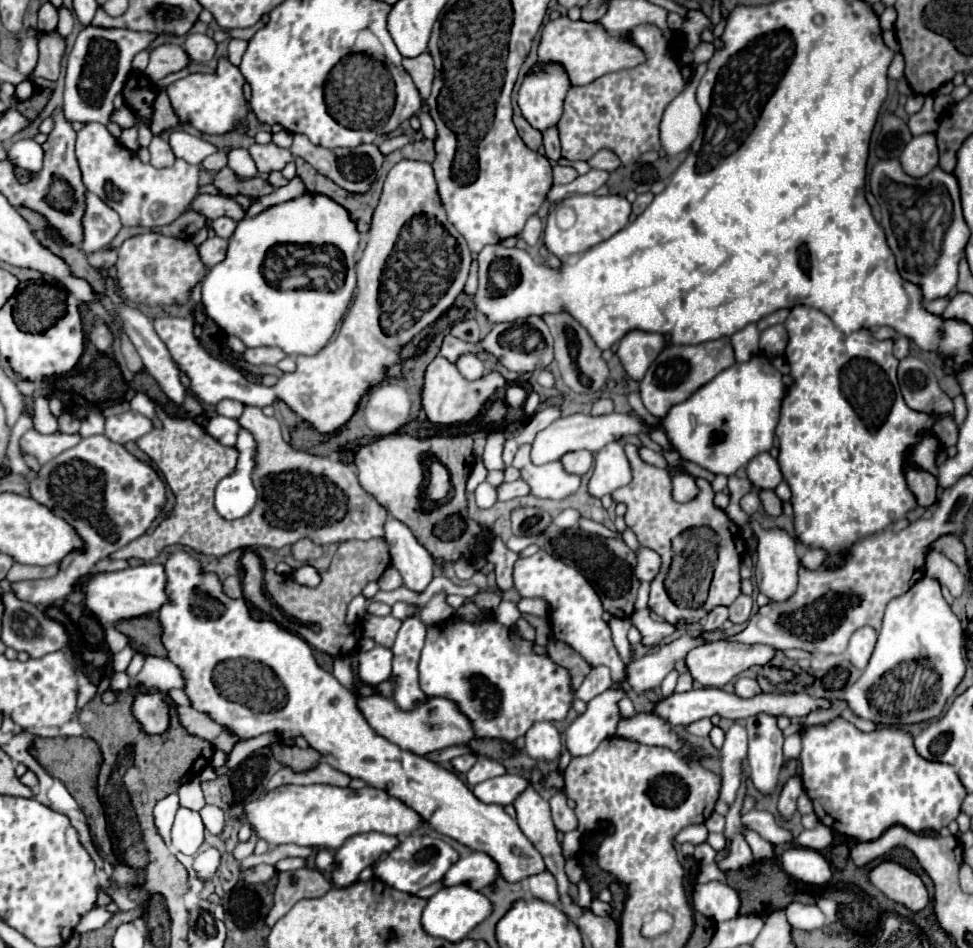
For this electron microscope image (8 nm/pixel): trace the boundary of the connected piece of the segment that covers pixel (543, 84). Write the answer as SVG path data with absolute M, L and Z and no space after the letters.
M544 66L544 70L530 72L520 90L518 90L518 106L524 118L538 130L546 130L560 120L562 102L566 92L570 90L568 74L564 74L564 66Z

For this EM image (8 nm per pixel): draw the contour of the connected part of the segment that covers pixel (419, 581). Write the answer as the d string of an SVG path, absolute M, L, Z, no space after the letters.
M394 518L386 522L386 540L392 562L402 574L404 584L416 592L424 590L434 576L434 560L430 552L414 538L408 526Z

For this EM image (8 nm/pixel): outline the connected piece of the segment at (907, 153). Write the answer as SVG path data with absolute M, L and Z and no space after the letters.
M934 134L914 136L912 142L908 142L908 146L902 150L900 162L902 162L904 172L914 178L928 174L938 164L936 136Z

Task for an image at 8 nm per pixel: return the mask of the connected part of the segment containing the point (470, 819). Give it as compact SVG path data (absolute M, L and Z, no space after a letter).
M184 550L174 552L166 566L168 586L166 592L172 598L172 604L160 608L158 616L164 626L162 642L168 650L168 660L172 660L186 678L184 692L190 696L192 706L200 712L208 712L216 722L234 730L240 740L260 736L266 732L288 732L290 736L304 736L306 742L318 750L332 768L348 774L350 778L362 778L374 788L386 790L390 796L400 798L404 804L414 808L436 832L450 836L472 850L490 854L498 866L500 876L506 882L518 882L526 876L542 872L544 860L534 848L534 844L522 834L516 820L512 820L502 806L480 802L472 790L454 774L434 764L422 756L400 750L396 744L378 736L364 716L356 708L356 698L348 688L344 688L330 672L322 670L310 646L300 638L270 620L254 620L248 612L244 598L232 600L222 592L220 580L216 574L200 574L200 562L188 556Z

